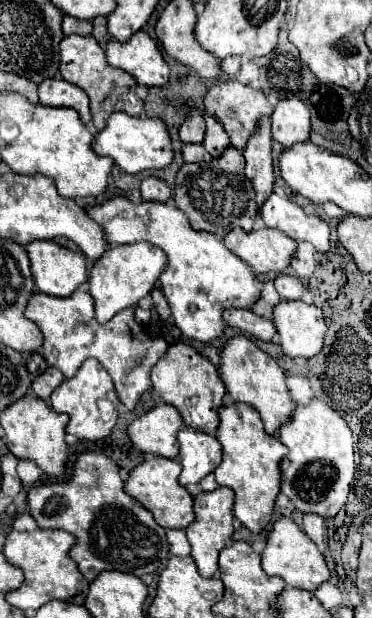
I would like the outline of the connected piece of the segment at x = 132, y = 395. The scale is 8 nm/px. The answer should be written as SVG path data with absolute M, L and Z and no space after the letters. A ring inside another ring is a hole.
M36 290L32 292L26 304L24 316L40 328L44 336L40 352L50 366L58 368L66 378L72 378L86 358L96 358L114 380L118 398L124 402L128 410L134 410L140 396L150 388L148 372L164 356L168 348L164 338L160 336L148 338L148 334L144 334L146 330L134 320L134 308L120 310L120 314L110 318L106 324L98 324L94 320L92 296L84 290L76 290L68 298L48 296ZM132 370L134 370L134 382L130 380Z

